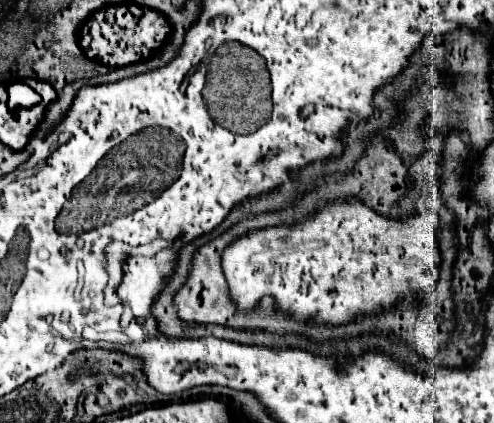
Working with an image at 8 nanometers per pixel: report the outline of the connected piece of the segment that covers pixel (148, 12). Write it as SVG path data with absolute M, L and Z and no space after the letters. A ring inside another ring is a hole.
M122 2L108 4L102 10L98 10L98 14L90 18L90 22L82 22L82 30L78 30L78 40L82 50L86 50L86 56L108 68L118 68L150 58L164 44L170 32L172 28L168 26L164 14L134 2Z

